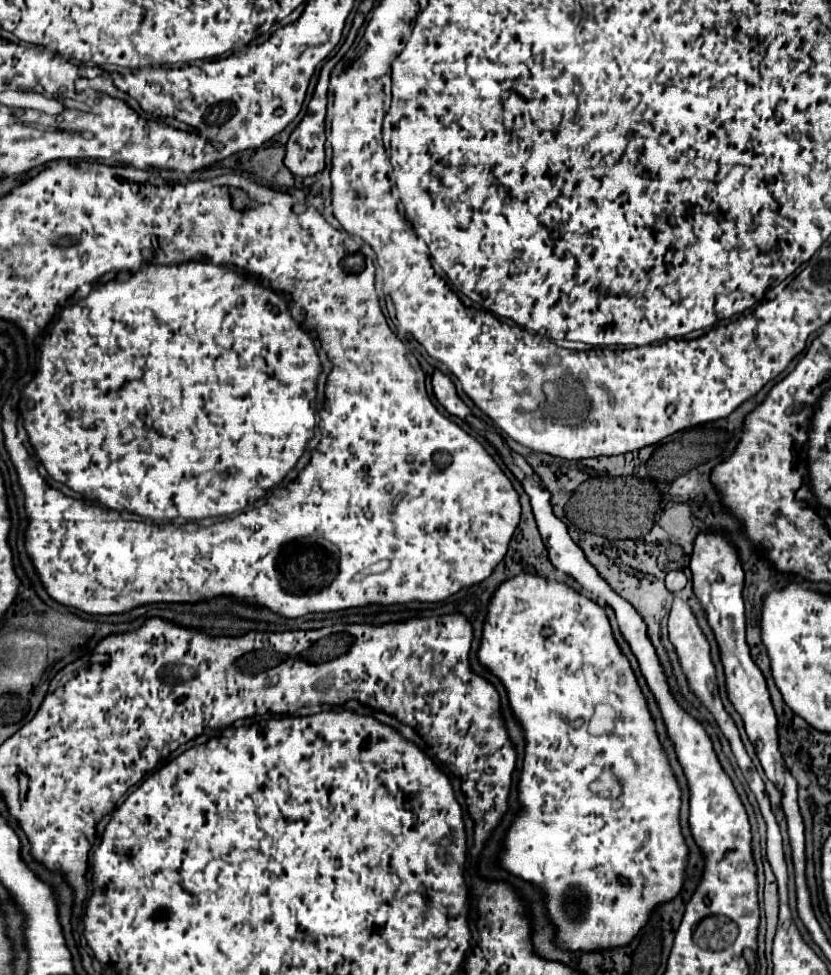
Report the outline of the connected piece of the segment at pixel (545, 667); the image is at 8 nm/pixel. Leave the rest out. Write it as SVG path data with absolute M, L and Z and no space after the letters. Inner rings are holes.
M529 573L515 575L507 581L503 581L495 589L495 593L491 595L491 599L487 603L485 621L483 621L483 637L481 637L481 645L477 649L477 659L485 669L489 669L505 685L511 713L513 713L515 721L521 725L523 737L525 737L525 759L523 759L523 771L521 771L519 785L517 785L519 811L515 813L515 819L511 821L511 827L507 829L507 833L503 837L501 851L499 851L499 867L513 877L519 877L519 879L529 881L529 883L539 883L539 887L543 887L543 901L545 901L545 909L547 909L547 919L555 929L555 945L559 949L571 951L571 953L575 953L575 951L591 953L591 951L603 951L603 949L631 945L633 937L649 923L653 909L661 903L675 899L681 893L683 883L685 883L685 867L687 867L689 849L685 845L685 839L681 833L681 821L679 821L681 787L679 787L677 777L669 765L669 757L667 757L667 753L657 737L655 721L649 713L647 699L637 683L637 677L629 665L629 659L621 653L621 649L613 637L605 609L601 605L597 605L593 599L585 597L583 593L571 589L565 583L551 581L551 579L545 579L539 575L529 575ZM599 703L611 705L617 713L613 735L593 737L587 733L589 717L593 715L593 709ZM605 771L613 773L613 777L621 785L621 795L615 799L601 797L589 789L589 785Z

